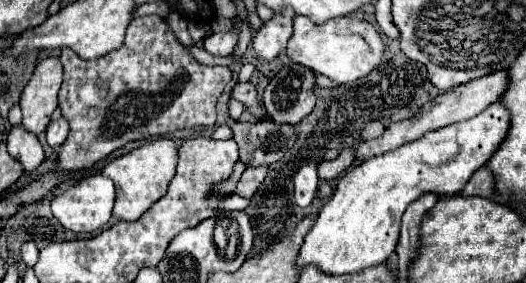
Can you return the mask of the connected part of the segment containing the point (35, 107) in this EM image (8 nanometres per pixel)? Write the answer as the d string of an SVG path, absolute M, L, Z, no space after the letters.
M58 56L44 58L36 66L20 98L20 108L24 114L22 126L28 132L38 136L40 132L46 130L46 126L50 124L52 112L58 106L60 84L62 84L62 64Z

